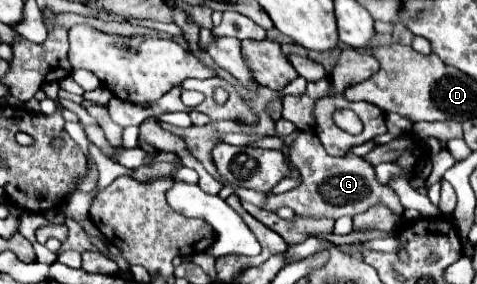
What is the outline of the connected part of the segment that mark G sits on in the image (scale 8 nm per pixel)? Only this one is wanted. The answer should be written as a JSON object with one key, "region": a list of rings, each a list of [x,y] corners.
{"region":[[[311,129],[301,131],[297,139],[289,145],[287,151],[289,165],[295,167],[301,175],[301,183],[281,195],[269,195],[267,197],[267,209],[277,211],[279,207],[291,207],[299,215],[311,215],[311,217],[331,217],[339,219],[343,215],[359,215],[365,213],[371,205],[383,203],[391,207],[393,213],[401,215],[405,207],[399,203],[399,197],[391,191],[389,185],[381,185],[375,179],[375,171],[365,159],[355,157],[355,155],[345,155],[345,157],[331,157],[321,141],[313,135]]]}

